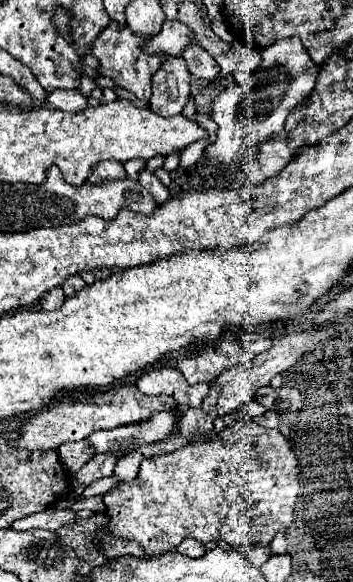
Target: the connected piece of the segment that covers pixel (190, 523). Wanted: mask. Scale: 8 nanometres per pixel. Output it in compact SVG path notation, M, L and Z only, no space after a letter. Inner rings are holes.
M238 418L208 442L186 444L180 450L142 460L140 472L132 482L120 482L116 488L104 494L106 512L110 516L110 524L104 528L104 532L136 540L148 556L170 552L184 538L194 538L202 544L210 540L224 540L232 548L268 546L278 530L292 524L298 486L298 460L288 440L278 430L268 430L256 422Z

